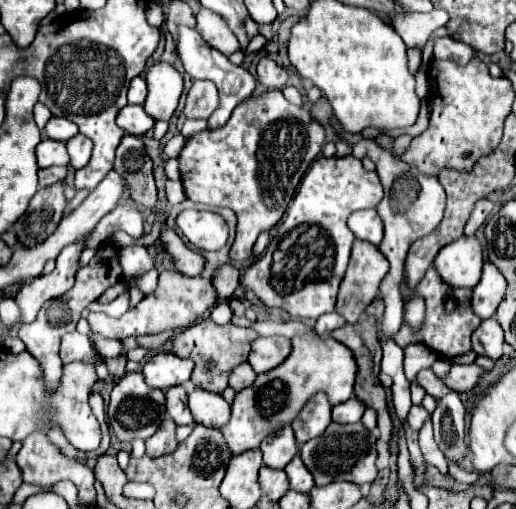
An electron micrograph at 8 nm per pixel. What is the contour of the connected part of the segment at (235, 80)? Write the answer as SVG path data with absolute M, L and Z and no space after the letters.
M182 26L180 34L178 34L176 50L178 50L178 56L180 56L182 64L184 64L186 74L190 74L192 78L208 78L208 80L212 80L212 82L216 84L218 94L220 94L220 104L218 104L218 108L212 112L212 116L208 118L208 128L218 128L218 126L222 126L222 124L230 118L232 110L234 110L240 102L244 102L246 98L252 96L254 86L256 86L256 78L254 78L246 68L232 64L232 62L228 60L228 56L224 56L222 52L210 48L210 46L204 42L204 38L202 38L196 30L192 30L192 28L184 28L184 26Z

